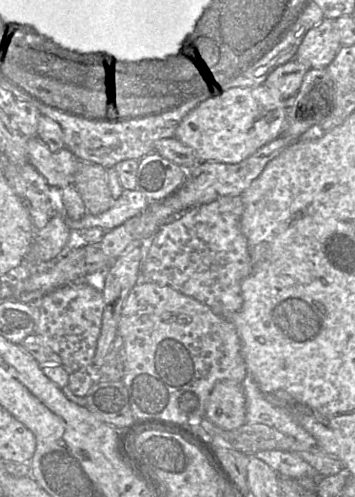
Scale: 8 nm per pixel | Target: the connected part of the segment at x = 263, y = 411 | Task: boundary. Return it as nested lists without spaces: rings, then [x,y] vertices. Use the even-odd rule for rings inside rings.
[[[247,373],[242,388],[246,400],[246,423],[265,424],[295,438],[302,445],[317,446],[315,438],[295,420],[290,412],[273,405],[265,398],[251,374]]]

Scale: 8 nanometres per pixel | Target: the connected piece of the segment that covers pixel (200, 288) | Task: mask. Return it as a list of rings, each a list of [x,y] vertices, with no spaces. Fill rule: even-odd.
[[[224,196],[192,207],[167,221],[151,238],[139,282],[169,286],[207,305],[225,319],[243,304],[241,285],[250,273],[251,258],[241,230],[244,206],[240,196]]]

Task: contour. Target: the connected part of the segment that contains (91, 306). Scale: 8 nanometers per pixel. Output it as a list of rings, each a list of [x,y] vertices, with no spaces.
[[[79,281],[59,287],[34,303],[34,333],[44,340],[61,358],[68,371],[85,370],[92,364],[100,335],[104,300],[102,293],[86,282]]]

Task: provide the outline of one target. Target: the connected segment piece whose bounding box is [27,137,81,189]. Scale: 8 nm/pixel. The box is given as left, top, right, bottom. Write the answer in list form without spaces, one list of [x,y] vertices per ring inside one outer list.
[[[38,137],[28,138],[29,163],[46,179],[50,186],[63,189],[74,183],[80,159],[68,148],[51,151]]]

